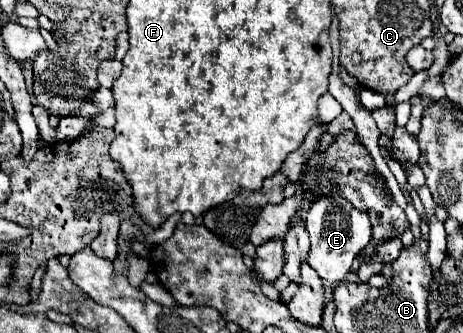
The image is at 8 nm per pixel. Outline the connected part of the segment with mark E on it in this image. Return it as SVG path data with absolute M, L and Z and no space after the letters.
M319 198L309 208L309 214L305 216L305 226L311 236L311 250L307 256L307 264L319 274L319 278L323 278L329 284L345 280L345 274L349 272L357 252L371 238L367 214L359 214L359 210L353 210L349 202L341 202L341 198Z

